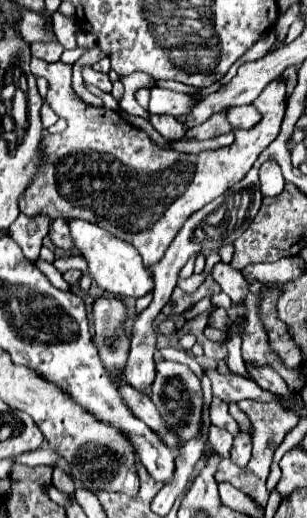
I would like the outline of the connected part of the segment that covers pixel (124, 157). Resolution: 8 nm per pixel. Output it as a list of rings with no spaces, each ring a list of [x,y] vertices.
[[[31,59],[31,73],[37,75],[37,77],[45,77],[45,79],[49,81],[49,89],[51,89],[51,109],[53,109],[59,117],[63,117],[63,119],[67,121],[67,129],[65,129],[63,133],[51,135],[51,155],[49,155],[45,167],[43,167],[43,163],[41,163],[41,169],[39,169],[35,181],[32,181],[29,187],[27,187],[27,191],[21,195],[21,199],[19,199],[19,209],[21,209],[25,215],[39,215],[39,213],[45,213],[45,215],[49,215],[51,219],[57,219],[57,217],[75,219],[75,217],[79,217],[79,219],[87,219],[87,221],[91,221],[91,223],[97,223],[99,227],[107,229],[111,235],[115,235],[115,237],[119,237],[119,239],[131,243],[131,245],[141,253],[143,265],[145,265],[147,269],[151,269],[155,263],[159,263],[159,259],[163,259],[163,255],[165,255],[165,251],[167,251],[171,239],[175,239],[179,227],[183,227],[185,219],[187,219],[191,213],[195,213],[197,209],[201,209],[203,205],[207,205],[209,201],[213,201],[215,197],[223,195],[223,191],[227,191],[231,185],[235,185],[237,181],[241,181],[241,179],[247,175],[247,171],[253,167],[253,163],[257,161],[257,157],[259,157],[259,155],[275,141],[275,137],[279,135],[279,127],[281,127],[283,115],[285,115],[285,109],[287,109],[287,79],[279,77],[279,79],[271,81],[271,83],[261,91],[261,95],[255,99],[255,109],[261,113],[261,121],[259,121],[255,127],[251,127],[251,129],[239,129],[239,131],[235,131],[235,141],[233,141],[229,147],[219,147],[219,149],[201,151],[201,153],[179,153],[179,151],[173,151],[173,149],[155,147],[155,143],[151,143],[151,139],[147,139],[147,135],[143,135],[143,131],[135,129],[135,127],[129,125],[125,119],[121,119],[121,115],[119,115],[117,111],[111,111],[111,109],[105,109],[105,107],[93,107],[93,105],[85,103],[85,101],[73,91],[73,85],[71,85],[71,81],[69,81],[69,79],[71,79],[71,69],[73,69],[73,65],[67,65],[67,63],[61,63],[61,61],[57,61],[57,63],[47,63],[47,61],[41,61],[41,59]]]

